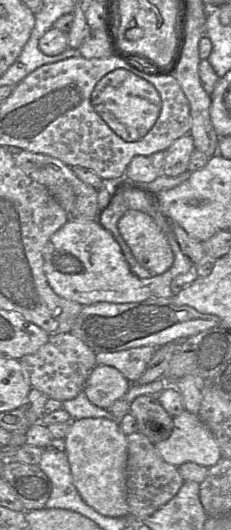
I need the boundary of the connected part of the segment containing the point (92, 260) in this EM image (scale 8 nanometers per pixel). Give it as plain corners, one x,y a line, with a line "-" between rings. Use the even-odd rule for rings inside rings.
95,220
68,221
48,240
43,250
48,284
60,297
83,306
99,302
134,303
152,297
151,290
131,270
112,233

